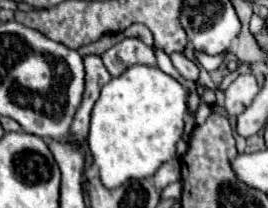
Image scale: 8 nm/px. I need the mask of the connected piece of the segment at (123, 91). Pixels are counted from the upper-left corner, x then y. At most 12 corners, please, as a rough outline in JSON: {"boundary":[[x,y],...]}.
{"boundary":[[160,68],[112,78],[88,148],[106,188],[176,158],[186,90]]}

